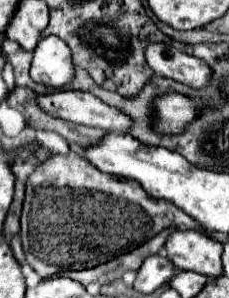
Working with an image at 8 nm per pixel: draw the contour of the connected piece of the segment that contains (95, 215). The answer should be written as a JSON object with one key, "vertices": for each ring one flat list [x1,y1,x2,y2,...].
{"vertices":[[69,151,69,155,51,155,27,181,23,213,21,213,21,245,25,249,27,263,43,277,51,277,57,273,65,273,71,269,91,269,101,263,107,263,123,253,129,253,133,247,143,243,143,215,147,215,147,239,155,237,163,229,197,229,203,227,193,221,185,211,175,207,169,201,149,197,139,183,133,179,119,179,115,175,107,175,83,159,77,151]]}

